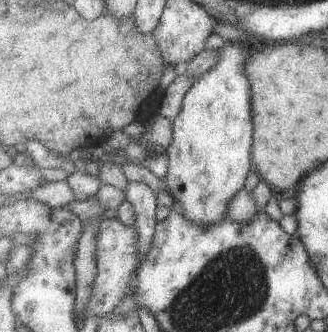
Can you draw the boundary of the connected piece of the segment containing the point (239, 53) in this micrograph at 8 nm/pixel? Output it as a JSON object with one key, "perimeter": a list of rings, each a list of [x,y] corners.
{"perimeter":[[[231,41],[219,50],[221,63],[193,85],[183,103],[183,109],[174,120],[175,137],[167,149],[169,169],[167,181],[171,183],[170,195],[175,209],[185,214],[193,223],[217,225],[225,223],[232,214],[233,199],[247,187],[247,177],[255,171],[253,149],[256,138],[256,123],[253,119],[254,85],[247,71],[250,52],[239,42]]]}

